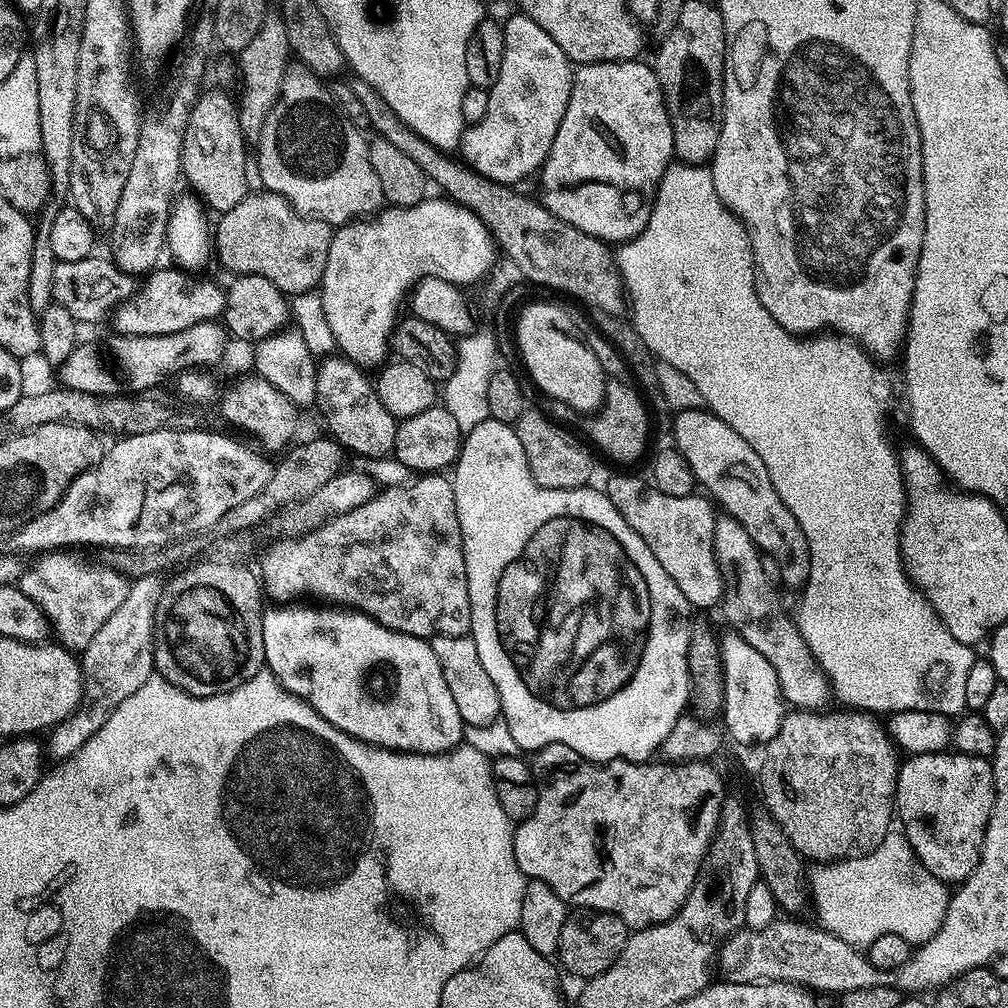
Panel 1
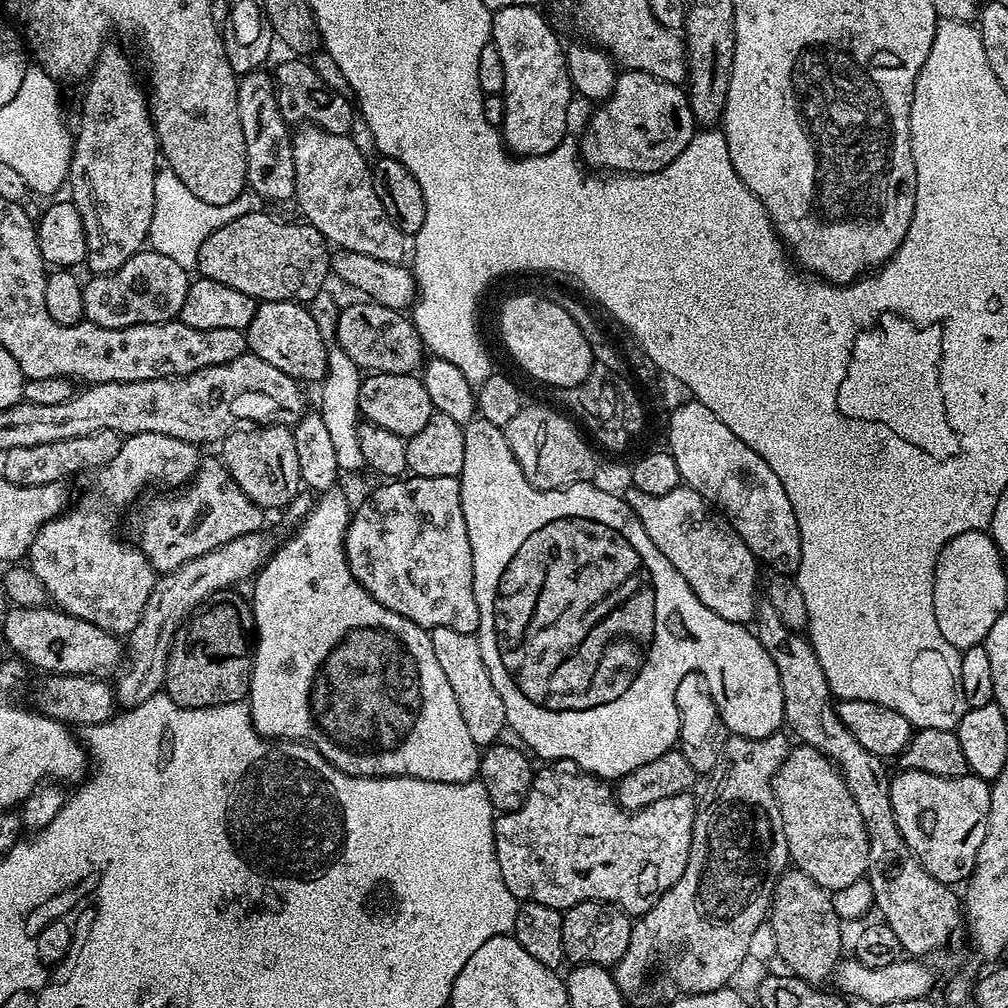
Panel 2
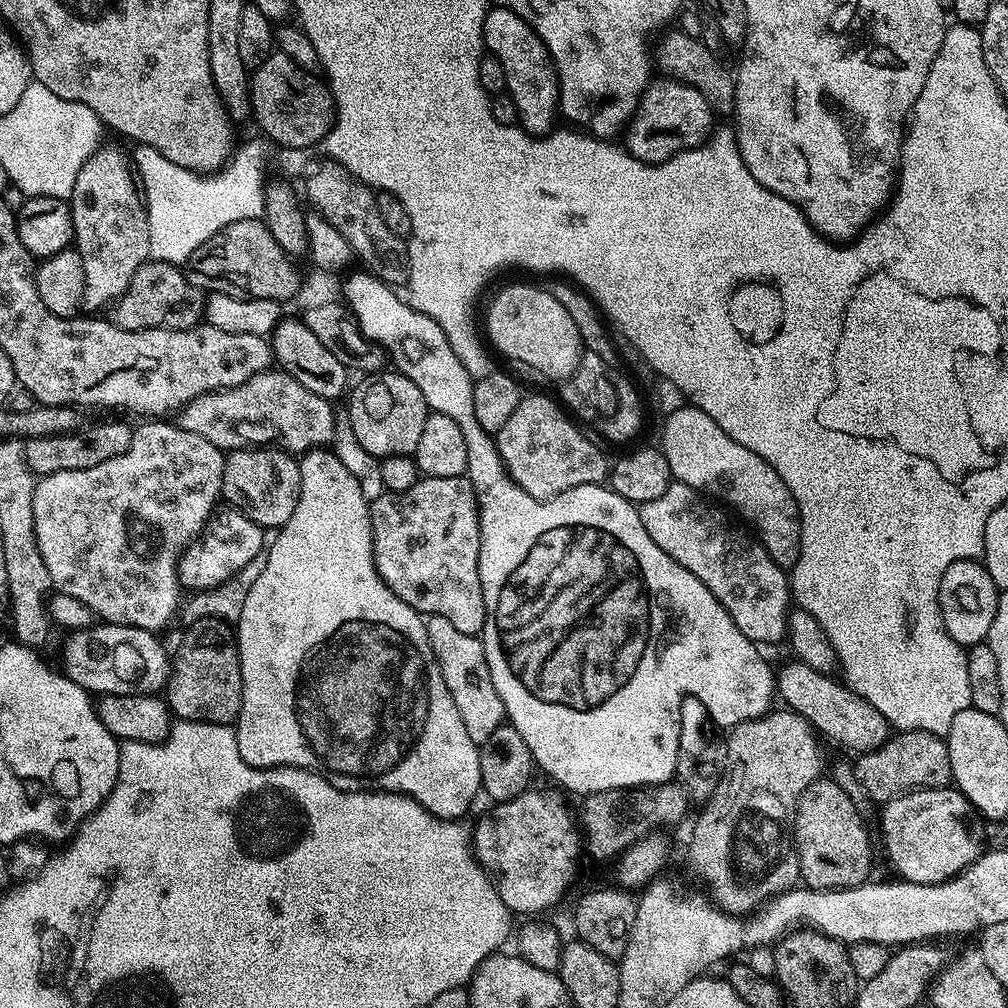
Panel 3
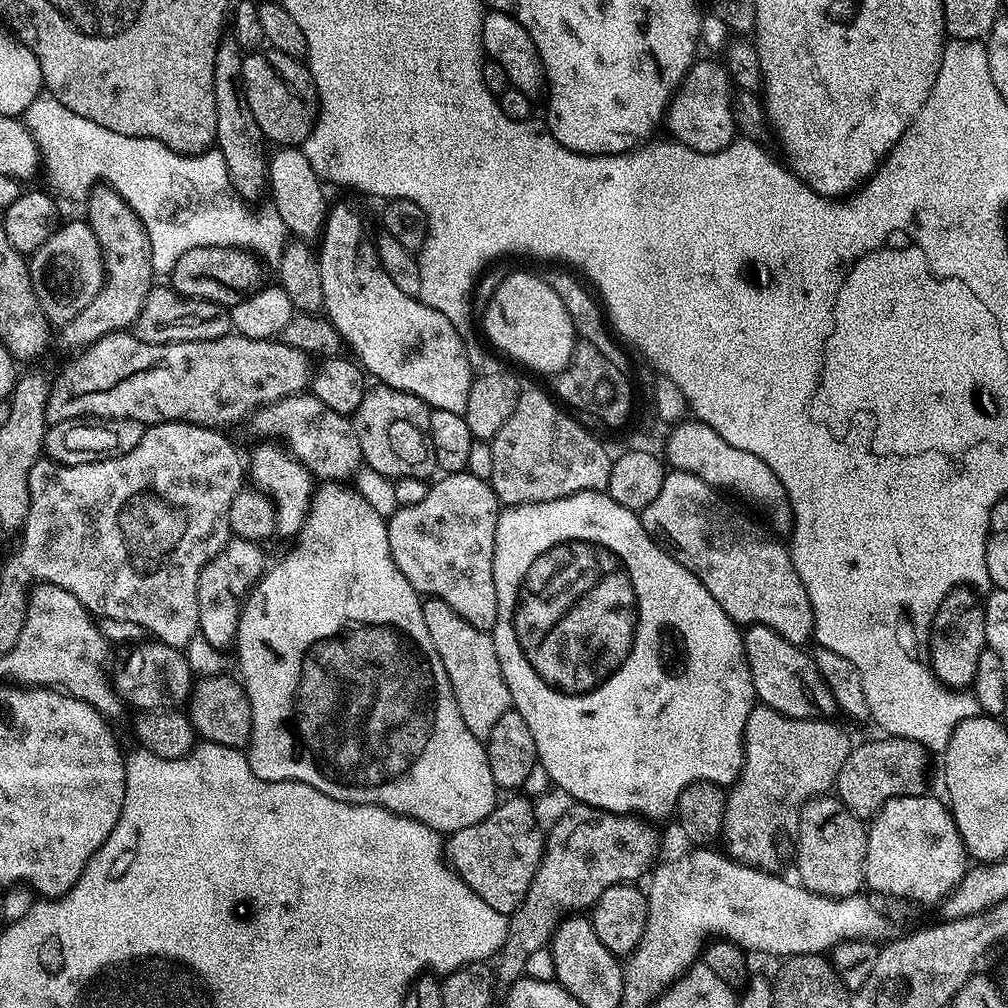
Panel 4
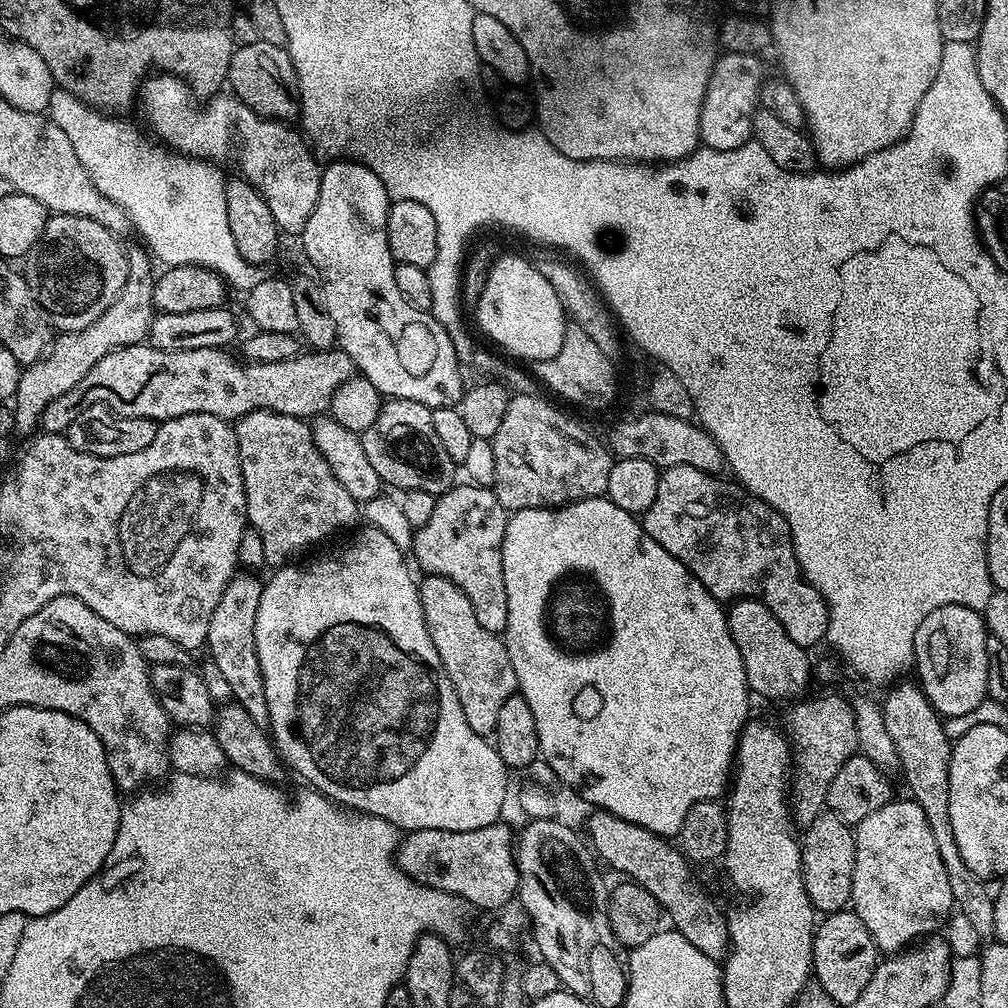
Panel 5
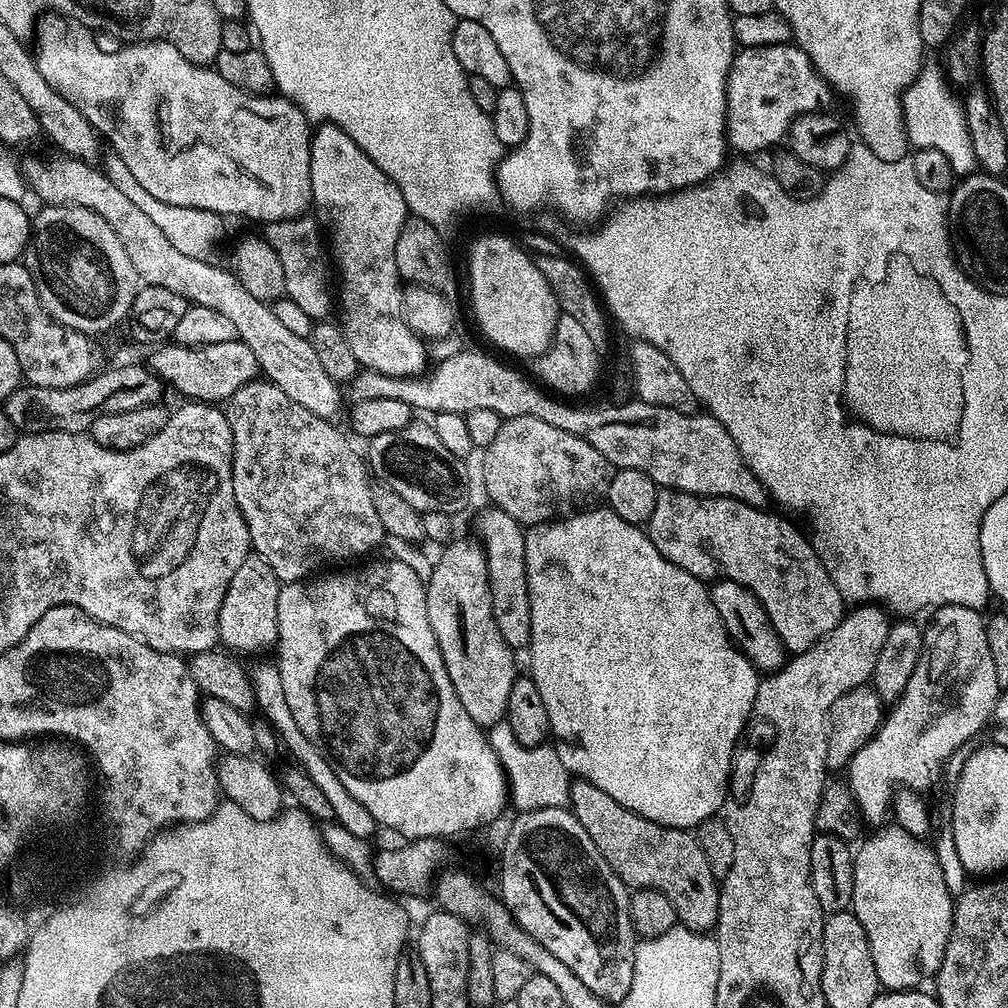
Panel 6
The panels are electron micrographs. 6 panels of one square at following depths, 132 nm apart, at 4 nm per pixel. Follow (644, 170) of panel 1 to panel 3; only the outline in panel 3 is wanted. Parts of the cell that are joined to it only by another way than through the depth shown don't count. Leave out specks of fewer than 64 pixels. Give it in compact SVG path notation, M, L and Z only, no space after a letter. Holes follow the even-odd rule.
M660 78L660 81L649 83L648 87L641 92L636 103L636 109L632 113L627 125L623 147L634 158L638 158L644 164L661 164L670 157L678 155L686 148L697 148L703 144L713 131L712 116L714 110L708 104L708 100L698 91L694 90L689 84L680 84L677 80Z

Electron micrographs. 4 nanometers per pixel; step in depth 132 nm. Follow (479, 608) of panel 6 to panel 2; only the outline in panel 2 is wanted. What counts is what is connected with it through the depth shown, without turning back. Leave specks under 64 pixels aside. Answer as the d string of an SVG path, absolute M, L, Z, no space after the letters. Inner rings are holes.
M446 626L431 629L430 635L438 666L442 666L442 674L446 674L450 690L454 690L458 711L466 722L470 738L474 738L477 746L491 746L497 743L508 722L506 706L502 706L502 698L498 690L494 690L494 682L490 682L490 670L486 670L486 662L482 662L479 639L473 634L461 634L459 630L450 630Z

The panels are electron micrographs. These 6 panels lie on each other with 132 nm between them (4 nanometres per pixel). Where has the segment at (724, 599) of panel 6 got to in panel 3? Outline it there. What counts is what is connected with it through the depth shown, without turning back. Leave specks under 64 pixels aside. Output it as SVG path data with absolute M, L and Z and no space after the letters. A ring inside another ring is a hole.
M791 662L778 672L778 696L791 711L804 717L817 733L829 736L836 744L849 748L855 754L865 754L883 747L890 737L888 719L874 710L866 698L839 679L814 670L799 662ZM823 733L823 734L822 734Z

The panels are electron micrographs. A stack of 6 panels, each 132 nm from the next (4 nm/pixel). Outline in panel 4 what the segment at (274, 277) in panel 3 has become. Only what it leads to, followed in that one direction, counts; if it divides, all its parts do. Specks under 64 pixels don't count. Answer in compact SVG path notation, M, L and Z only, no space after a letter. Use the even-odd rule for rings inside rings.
M206 246L186 250L186 254L174 262L170 287L183 296L197 296L199 300L214 300L218 304L231 306L245 296L260 291L265 280L259 263L261 261L251 251L237 246Z

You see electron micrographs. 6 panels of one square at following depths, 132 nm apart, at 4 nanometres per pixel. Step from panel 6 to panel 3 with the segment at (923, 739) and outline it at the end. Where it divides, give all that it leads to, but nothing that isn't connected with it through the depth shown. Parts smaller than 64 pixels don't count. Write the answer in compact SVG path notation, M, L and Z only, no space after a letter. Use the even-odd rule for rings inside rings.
M976 558L953 560L942 574L940 583L940 609L946 630L954 642L963 646L983 644L988 639L988 631L994 622L1000 592L994 578L984 569L983 563Z

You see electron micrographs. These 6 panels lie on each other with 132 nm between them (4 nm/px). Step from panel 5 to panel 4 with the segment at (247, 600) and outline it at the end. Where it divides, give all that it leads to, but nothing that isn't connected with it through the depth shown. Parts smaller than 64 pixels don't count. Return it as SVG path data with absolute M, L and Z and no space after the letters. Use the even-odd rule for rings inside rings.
M229 539L228 545L202 570L198 578L199 635L212 648L224 648L236 638L236 627L240 621L242 601L255 588L266 571L264 552L254 540Z

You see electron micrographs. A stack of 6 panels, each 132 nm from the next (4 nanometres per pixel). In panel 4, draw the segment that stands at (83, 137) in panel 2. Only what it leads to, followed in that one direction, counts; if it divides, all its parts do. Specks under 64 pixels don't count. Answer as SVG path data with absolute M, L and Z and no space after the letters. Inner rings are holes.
M96 186L88 193L86 207L87 222L104 255L104 285L78 318L70 318L70 322L63 325L65 342L80 344L76 346L87 346L111 332L131 329L142 310L142 302L146 302L146 294L154 287L150 238L124 197L112 187Z

